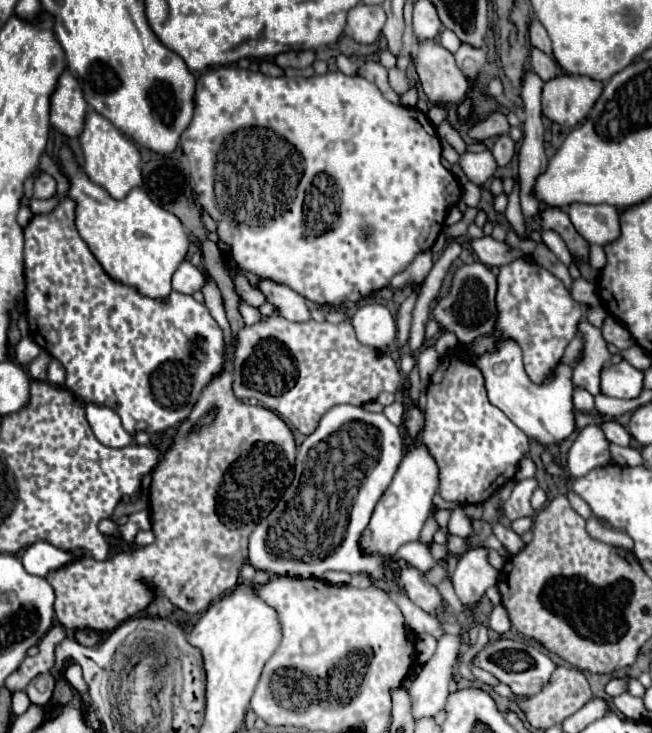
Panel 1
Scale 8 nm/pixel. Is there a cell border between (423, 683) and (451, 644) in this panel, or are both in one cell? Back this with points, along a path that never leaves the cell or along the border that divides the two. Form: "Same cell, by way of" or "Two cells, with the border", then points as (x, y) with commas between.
Same cell, by way of (439, 667)

